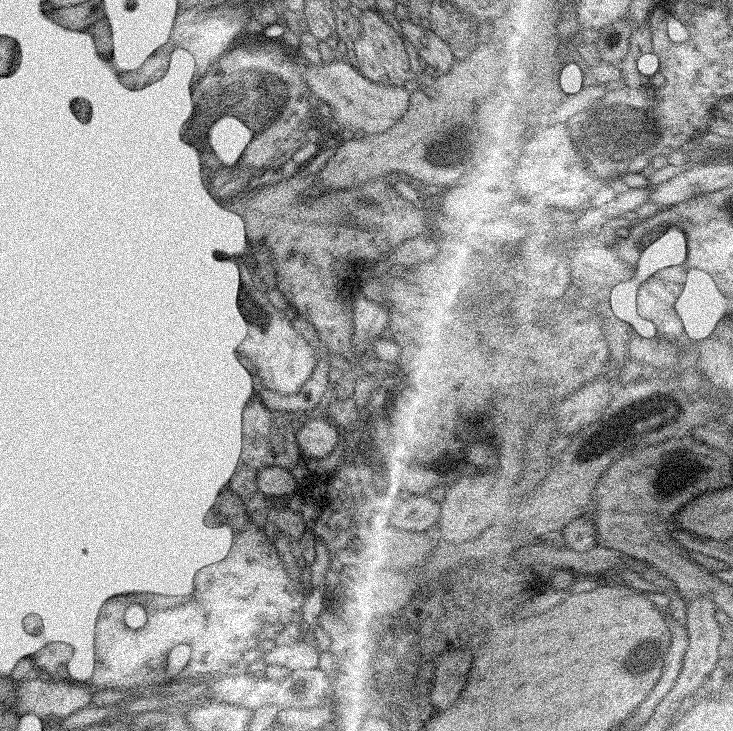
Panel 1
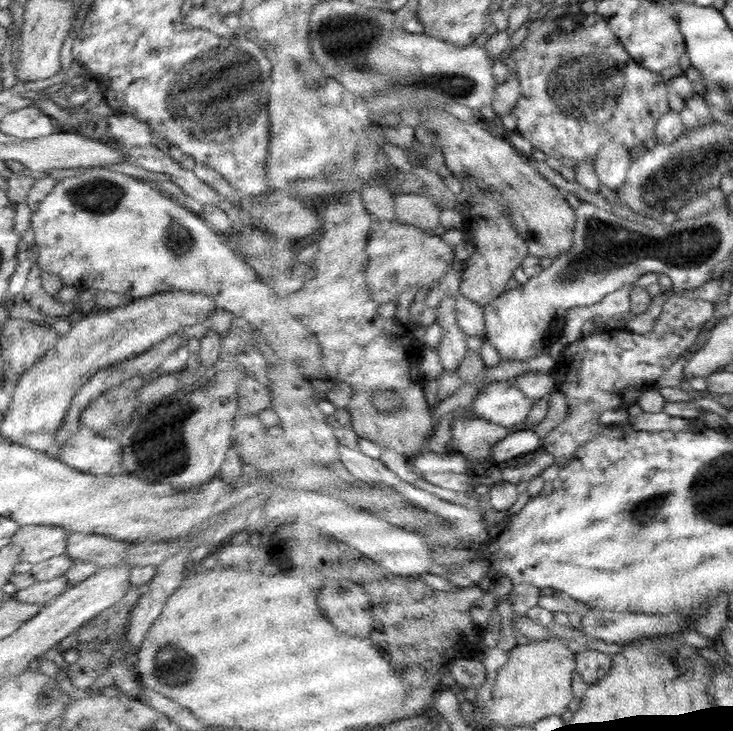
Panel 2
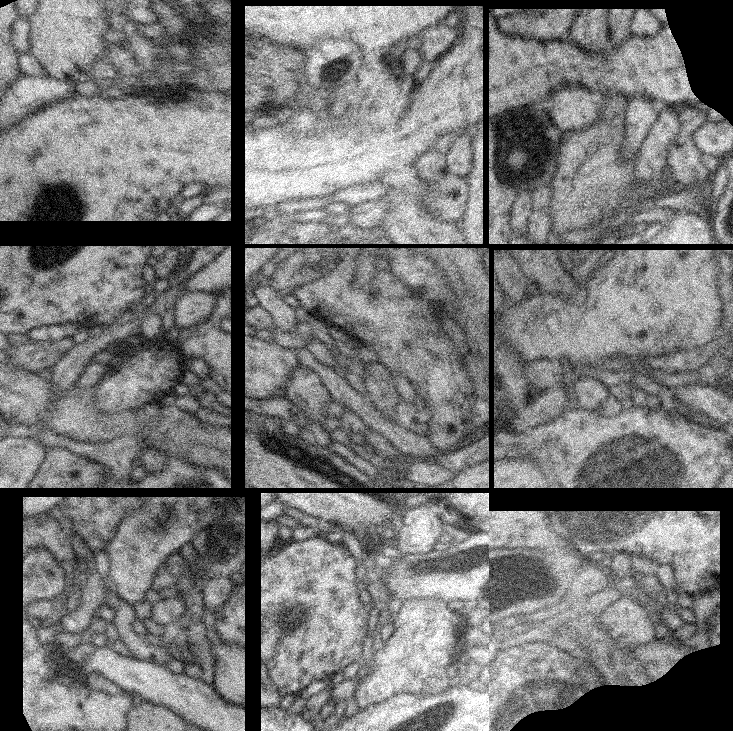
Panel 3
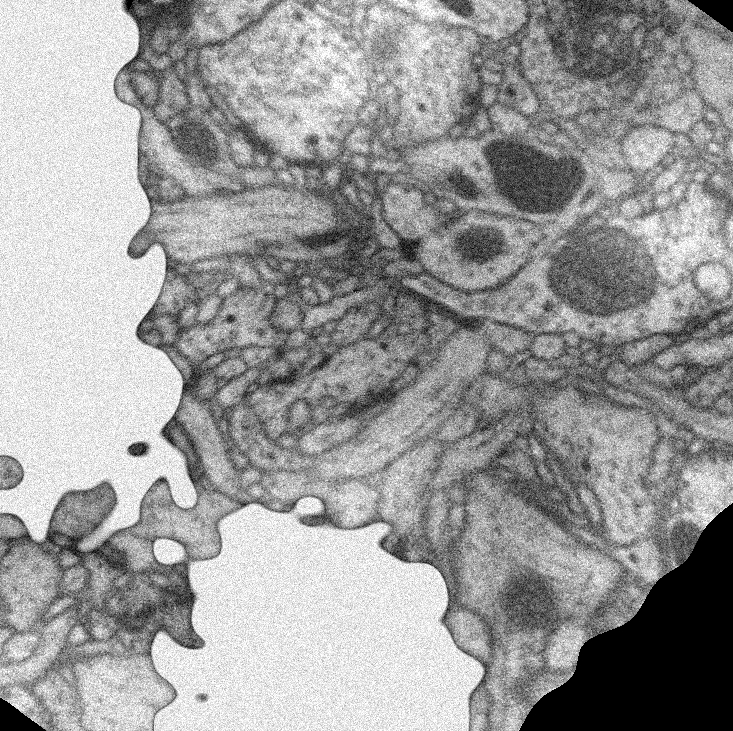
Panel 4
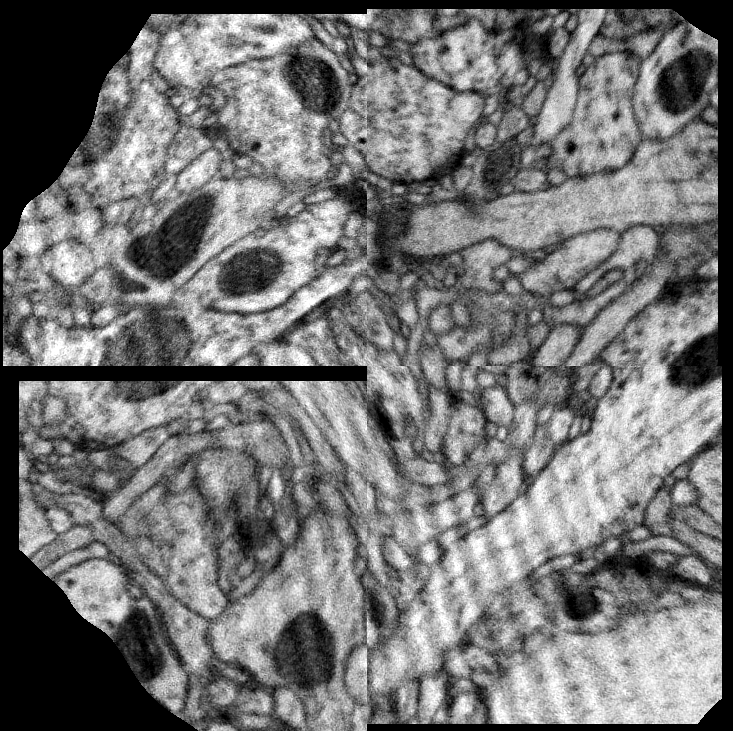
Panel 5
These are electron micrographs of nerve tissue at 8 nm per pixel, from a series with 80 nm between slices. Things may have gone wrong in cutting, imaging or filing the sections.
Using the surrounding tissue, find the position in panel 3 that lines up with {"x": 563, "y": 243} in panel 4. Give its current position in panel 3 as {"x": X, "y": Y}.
{"x": 560, "y": 526}

